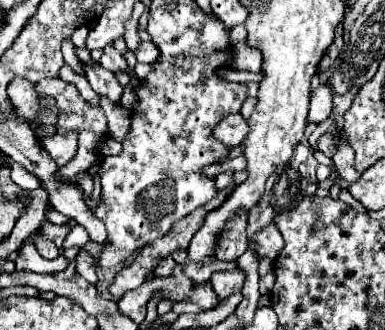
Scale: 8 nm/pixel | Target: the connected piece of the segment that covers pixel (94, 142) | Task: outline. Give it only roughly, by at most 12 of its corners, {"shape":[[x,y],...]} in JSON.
{"shape":[[43,79],[37,95],[55,97],[57,131],[77,131],[79,151],[61,167],[75,177],[101,161],[107,119],[75,85]]}

